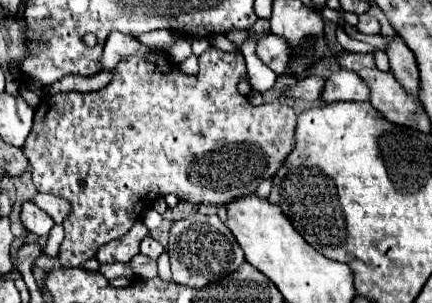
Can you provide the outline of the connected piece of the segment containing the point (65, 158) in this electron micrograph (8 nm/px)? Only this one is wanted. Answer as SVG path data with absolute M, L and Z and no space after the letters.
M141 45L135 55L129 55L127 59L123 59L115 67L113 79L101 91L91 91L91 93L69 91L69 93L49 95L47 99L43 99L43 105L39 105L35 109L33 129L31 129L29 139L27 139L25 147L23 147L23 153L27 155L27 159L31 163L31 175L33 175L33 183L37 187L37 191L63 197L63 199L67 199L71 203L71 211L69 211L67 219L63 221L65 239L63 239L61 251L59 251L59 261L65 267L81 267L87 259L95 257L95 253L97 253L97 249L101 245L105 245L105 243L109 243L113 239L123 237L133 227L133 223L137 219L141 219L141 215L147 209L153 207L153 203L159 197L165 197L165 195L173 193L181 201L189 201L189 203L195 203L195 205L227 205L229 201L233 201L237 197L255 193L255 189L259 187L259 183L263 183L265 179L271 179L275 175L275 171L279 169L279 165L285 161L285 157L291 153L297 115L295 115L295 111L289 105L279 103L279 101L271 101L271 103L263 103L263 105L255 107L255 105L249 103L249 99L245 95L241 95L237 91L237 83L245 75L245 59L243 59L243 55L217 51L217 49L213 49L210 46L199 58L200 70L198 75L189 77L189 75L181 73L179 67L173 65L163 53L157 53L149 45Z

